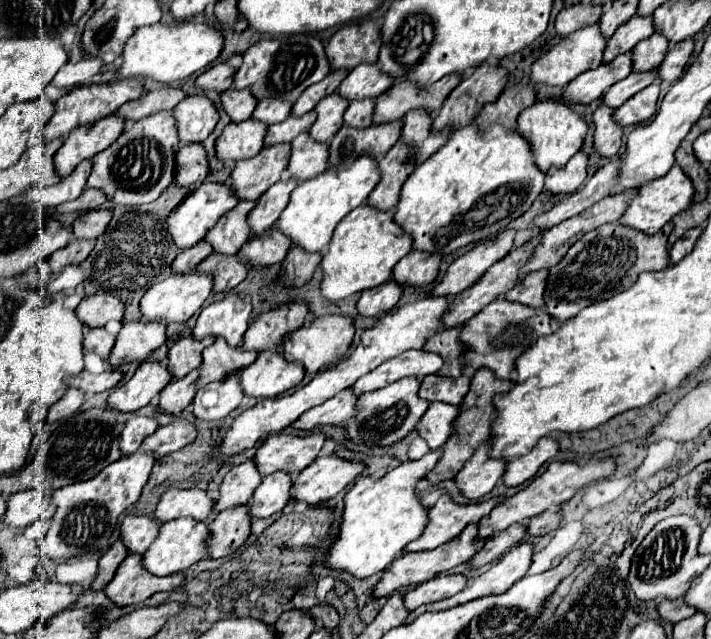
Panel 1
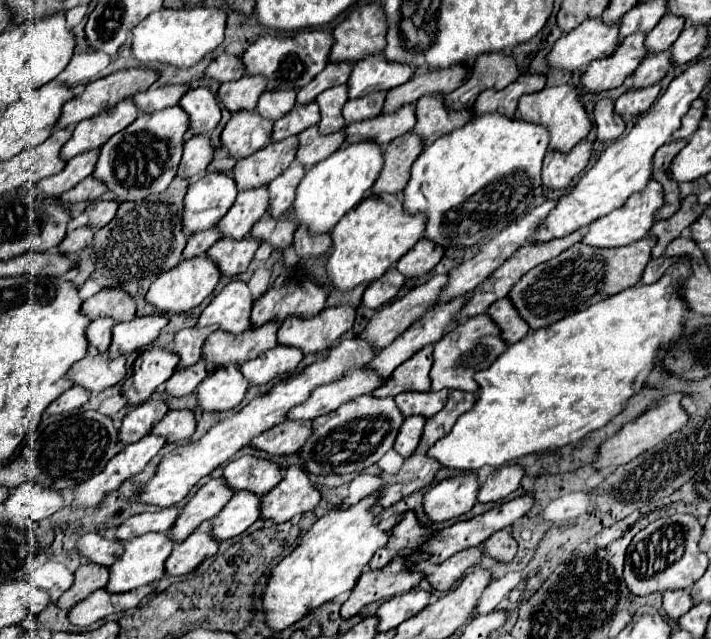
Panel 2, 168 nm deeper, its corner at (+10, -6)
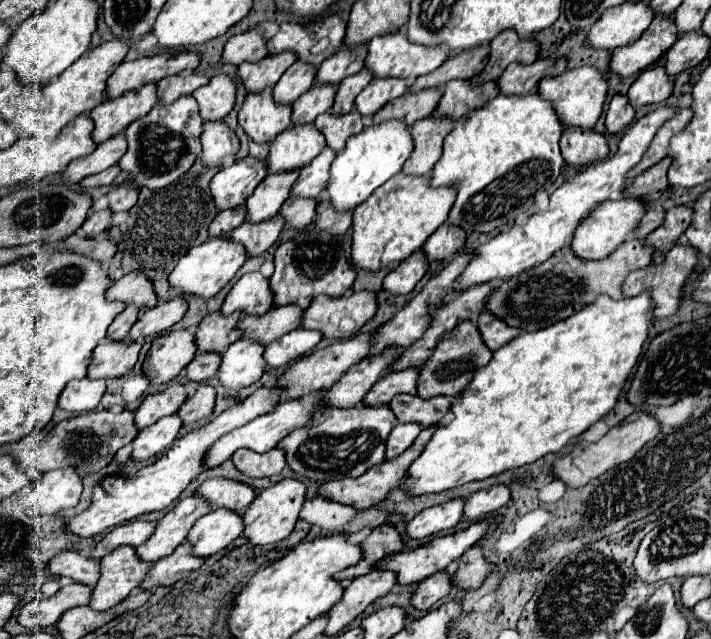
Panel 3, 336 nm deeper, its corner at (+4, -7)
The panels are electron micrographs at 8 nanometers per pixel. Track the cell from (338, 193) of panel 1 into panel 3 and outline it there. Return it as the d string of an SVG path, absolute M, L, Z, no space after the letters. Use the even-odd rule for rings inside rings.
M389 120L385 124L373 124L363 128L363 132L351 136L347 140L345 150L341 150L331 168L327 180L327 196L331 206L337 212L351 212L355 206L365 202L375 188L385 184L391 176L395 176L413 150L413 142L409 136L409 128L399 120Z

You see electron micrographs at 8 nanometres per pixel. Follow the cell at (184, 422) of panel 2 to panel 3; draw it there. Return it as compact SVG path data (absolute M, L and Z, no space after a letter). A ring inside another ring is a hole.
M199 386L195 390L195 394L191 394L183 402L177 416L183 420L185 426L189 426L189 424L195 424L199 420L209 418L213 412L213 404L215 404L215 390L209 386Z

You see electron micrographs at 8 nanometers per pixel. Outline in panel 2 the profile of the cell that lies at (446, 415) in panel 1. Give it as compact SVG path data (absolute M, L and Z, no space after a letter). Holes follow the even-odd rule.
M413 415L409 419L403 421L401 429L399 429L399 435L395 439L395 451L401 455L401 457L409 457L413 455L413 451L417 449L417 443L421 439L421 431L425 427L425 419Z

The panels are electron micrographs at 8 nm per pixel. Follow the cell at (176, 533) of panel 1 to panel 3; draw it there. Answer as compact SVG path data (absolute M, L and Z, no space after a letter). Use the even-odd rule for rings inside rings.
M115 548L111 554L101 558L101 578L93 588L89 606L93 610L113 608L131 592L139 590L147 568L151 568L151 562L139 560L139 556L135 556L135 548Z

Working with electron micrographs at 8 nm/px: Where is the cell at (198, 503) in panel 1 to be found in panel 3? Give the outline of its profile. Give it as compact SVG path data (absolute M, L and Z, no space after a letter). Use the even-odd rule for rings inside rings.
M131 520L127 524L115 526L101 542L97 542L91 556L103 558L107 552L113 552L115 548L125 544L139 546L143 544L143 540L147 540L147 536L151 536L151 532L155 532L155 522L145 522L145 520Z

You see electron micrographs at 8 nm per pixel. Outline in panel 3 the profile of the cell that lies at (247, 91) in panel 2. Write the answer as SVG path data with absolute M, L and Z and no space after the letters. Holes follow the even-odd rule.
M283 52L281 56L267 56L259 60L259 64L253 64L253 62L241 64L237 70L237 76L241 78L241 84L245 86L245 90L255 94L275 86L293 62L295 62L295 54Z

